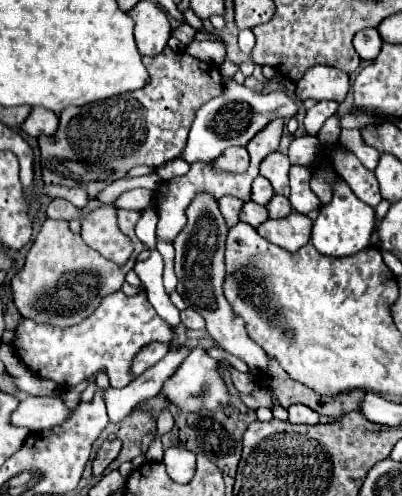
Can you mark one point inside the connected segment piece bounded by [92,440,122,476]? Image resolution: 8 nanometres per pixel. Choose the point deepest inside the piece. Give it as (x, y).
(108, 451)

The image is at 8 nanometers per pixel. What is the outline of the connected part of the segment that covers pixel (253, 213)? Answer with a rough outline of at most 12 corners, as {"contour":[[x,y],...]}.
{"contour":[[248,200],[240,220],[258,228],[268,218],[266,206]]}

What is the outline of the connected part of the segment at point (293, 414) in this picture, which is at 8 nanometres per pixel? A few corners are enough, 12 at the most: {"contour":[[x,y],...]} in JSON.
{"contour":[[304,404],[288,408],[292,424],[318,424],[318,414]]}

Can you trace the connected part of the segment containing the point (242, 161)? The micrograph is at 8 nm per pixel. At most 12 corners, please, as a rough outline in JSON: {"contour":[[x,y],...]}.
{"contour":[[233,146],[214,162],[220,172],[240,174],[248,168],[245,147]]}

